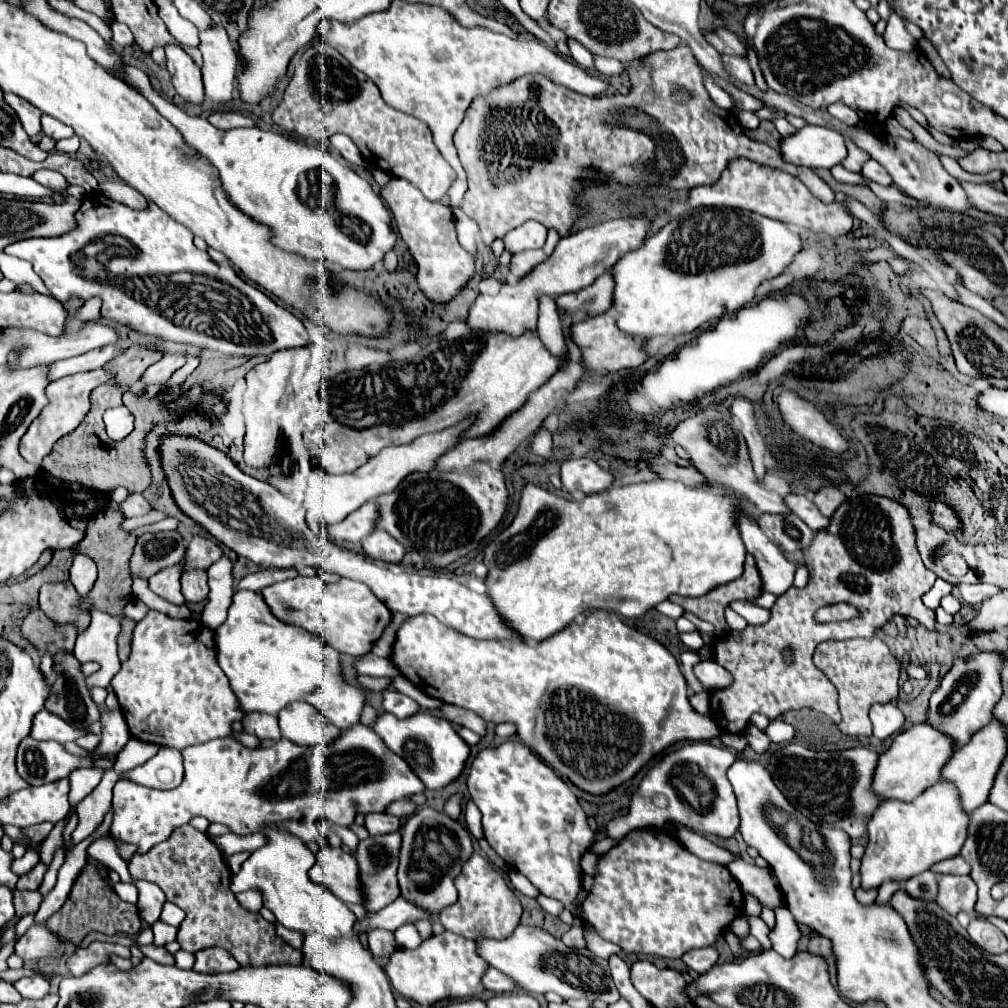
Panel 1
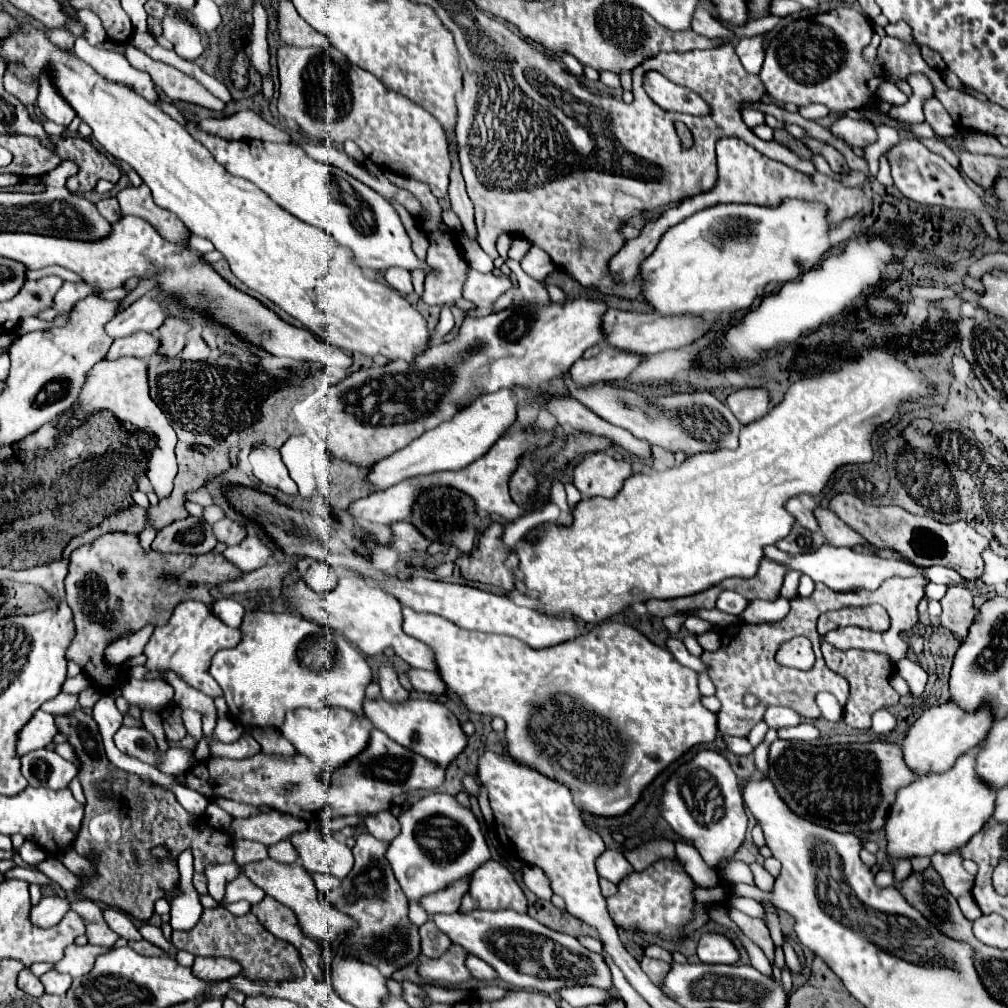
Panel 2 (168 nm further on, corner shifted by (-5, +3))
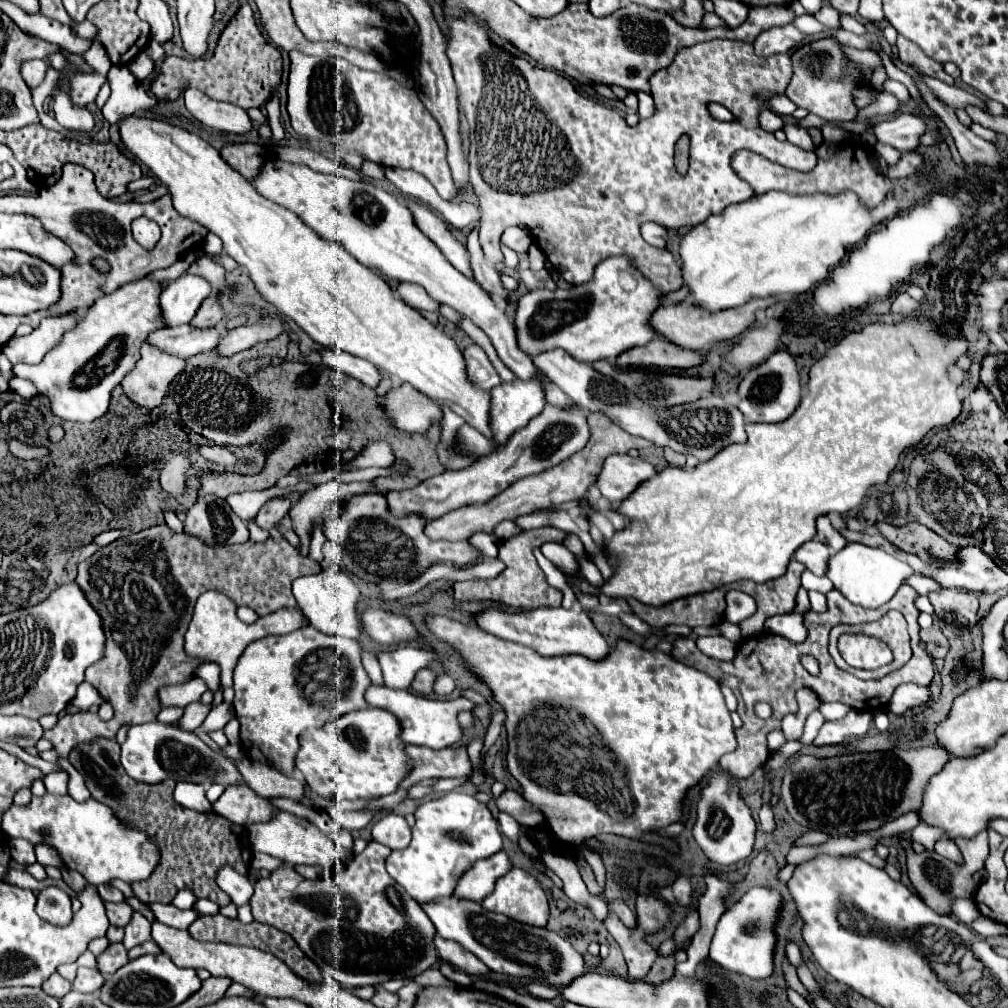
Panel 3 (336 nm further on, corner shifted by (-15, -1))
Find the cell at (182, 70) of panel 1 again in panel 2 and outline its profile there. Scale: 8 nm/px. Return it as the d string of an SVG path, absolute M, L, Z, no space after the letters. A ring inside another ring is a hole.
M168 16L162 20L162 26L164 26L164 38L172 42L174 52L180 58L196 60L202 54L200 36L198 36L198 30L194 26L190 26L184 20L174 20Z

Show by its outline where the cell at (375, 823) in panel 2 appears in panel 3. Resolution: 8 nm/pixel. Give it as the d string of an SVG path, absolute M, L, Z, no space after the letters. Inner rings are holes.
M388 814L374 824L372 840L388 846L390 850L406 848L410 844L410 826L402 816Z

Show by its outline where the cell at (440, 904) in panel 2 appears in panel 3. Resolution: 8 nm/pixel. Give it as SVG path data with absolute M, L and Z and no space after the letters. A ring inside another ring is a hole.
M500 850L496 856L484 858L476 862L458 882L454 896L482 902L494 888L496 880L500 876L506 876L506 872L512 868L510 858L504 850Z

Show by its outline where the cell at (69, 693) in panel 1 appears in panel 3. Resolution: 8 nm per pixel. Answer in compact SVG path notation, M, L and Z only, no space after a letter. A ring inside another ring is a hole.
M104 738L92 744L80 744L70 752L68 760L84 776L86 788L94 800L110 806L120 820L140 826L144 832L156 838L156 844L160 844L160 866L148 880L132 884L138 900L146 904L170 904L180 890L192 888L198 898L210 898L218 906L232 902L230 896L226 892L222 894L220 886L216 884L216 874L224 866L232 866L242 876L248 874L246 866L250 864L252 850L246 826L234 824L214 812L196 812L176 804L172 798L176 786L174 780L164 780L160 784L132 780L120 764L120 746L116 740Z

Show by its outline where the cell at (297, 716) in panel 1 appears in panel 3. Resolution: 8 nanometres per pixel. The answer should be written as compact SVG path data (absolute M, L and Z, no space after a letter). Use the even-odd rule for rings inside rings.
M366 708L348 712L328 722L324 728L310 728L300 734L296 768L314 794L332 800L370 800L396 792L400 782L412 772L406 744L400 740L400 722L388 710Z

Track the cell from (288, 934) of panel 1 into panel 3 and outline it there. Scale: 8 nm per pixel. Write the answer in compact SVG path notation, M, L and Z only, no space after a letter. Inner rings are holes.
M372 840L362 856L354 856L350 868L346 868L346 876L342 876L342 882L338 882L336 876L326 876L322 880L306 880L294 868L274 870L268 878L258 880L254 886L254 896L250 898L252 916L262 924L274 926L290 934L304 950L304 954L312 958L322 972L332 974L346 990L368 984L384 984L388 980L420 974L428 970L434 960L438 960L438 956L434 954L436 928L432 928L420 904L416 904L416 900L412 900L408 892L388 876L384 860L390 852L392 850L388 850L384 844ZM280 882L300 884L294 890L288 890Z

